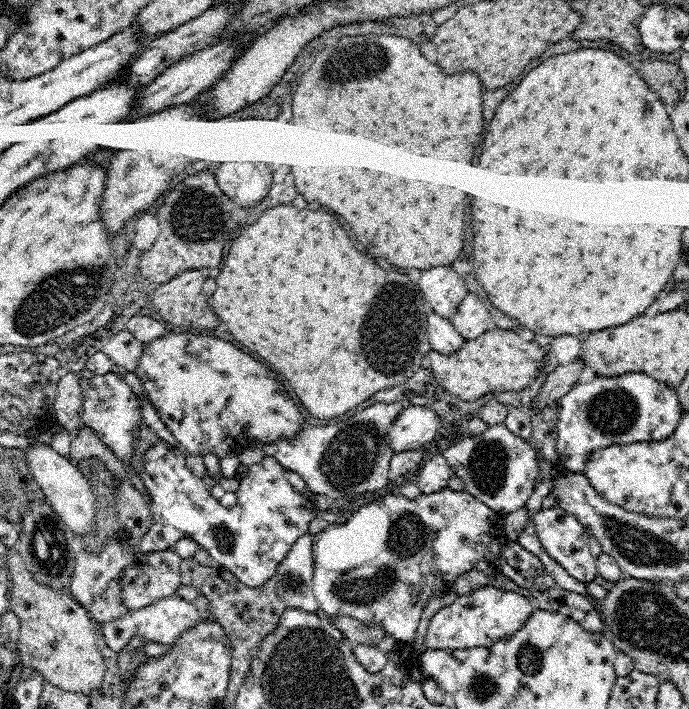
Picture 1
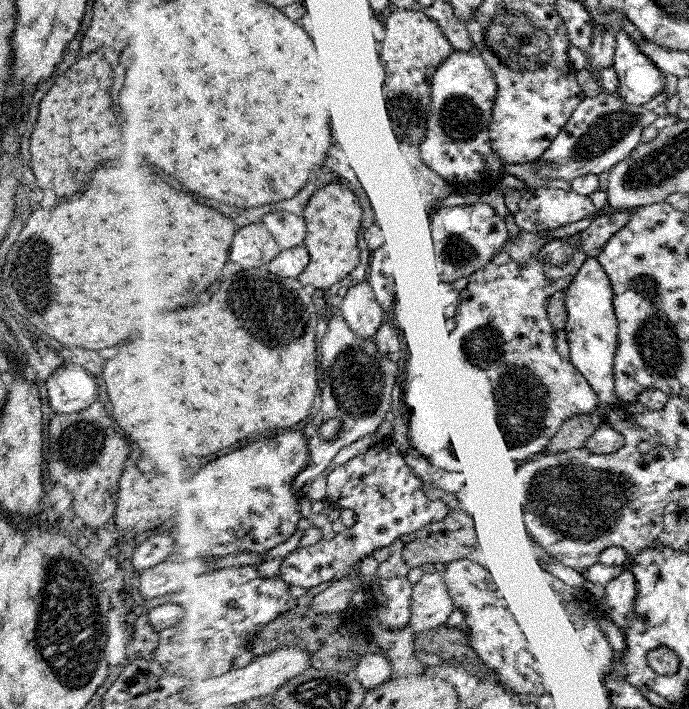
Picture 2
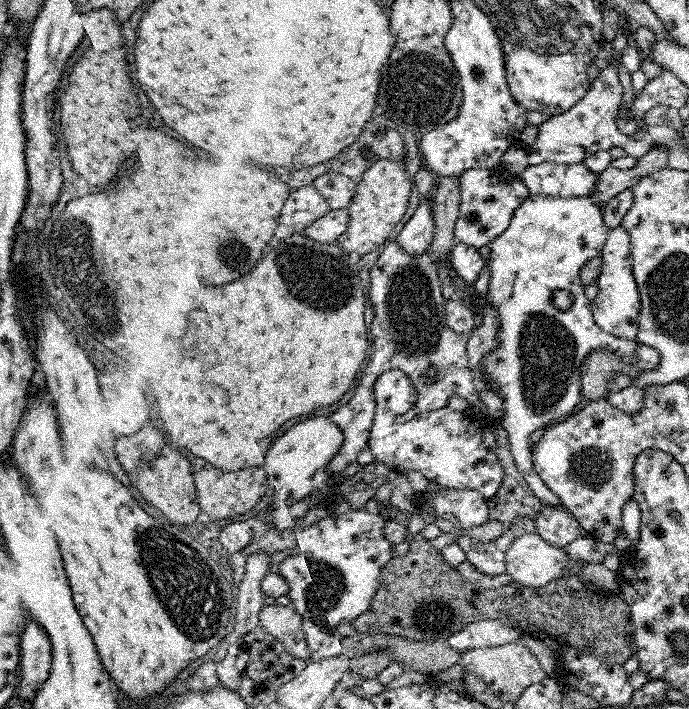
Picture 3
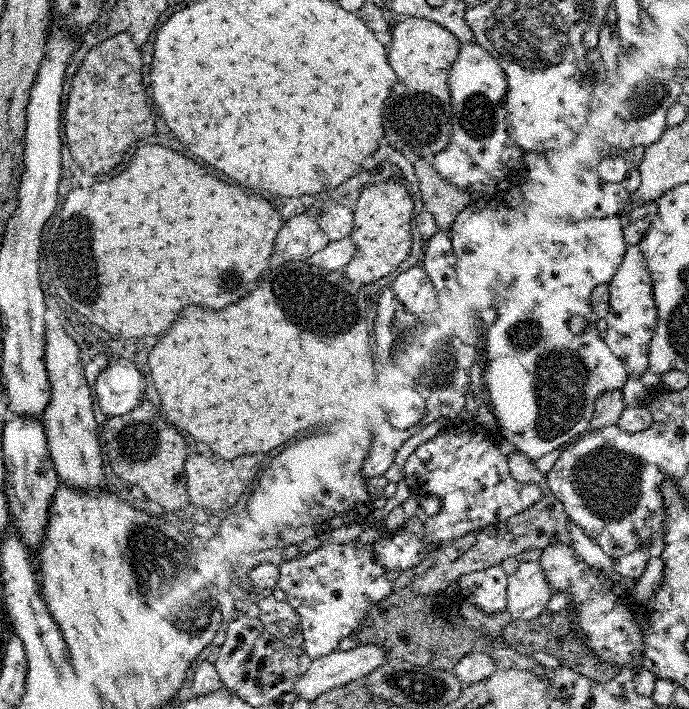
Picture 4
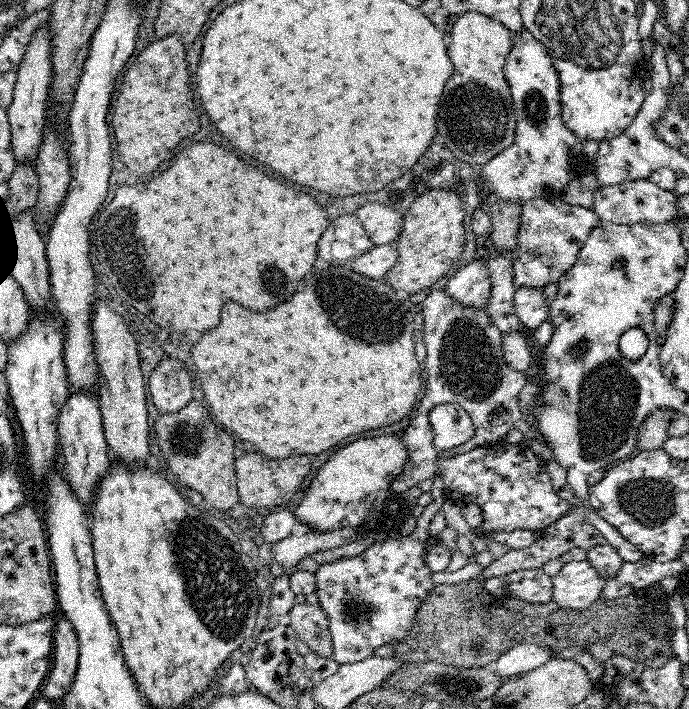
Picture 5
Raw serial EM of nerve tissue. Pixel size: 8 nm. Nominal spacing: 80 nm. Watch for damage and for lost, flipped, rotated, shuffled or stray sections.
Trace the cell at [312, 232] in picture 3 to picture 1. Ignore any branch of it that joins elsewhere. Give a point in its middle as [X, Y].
[442, 336]

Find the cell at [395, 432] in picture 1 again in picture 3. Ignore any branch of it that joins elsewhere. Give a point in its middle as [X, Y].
[417, 237]

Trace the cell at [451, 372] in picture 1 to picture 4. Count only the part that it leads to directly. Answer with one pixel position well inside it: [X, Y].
[382, 220]

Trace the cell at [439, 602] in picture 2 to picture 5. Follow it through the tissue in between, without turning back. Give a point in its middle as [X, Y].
[577, 588]

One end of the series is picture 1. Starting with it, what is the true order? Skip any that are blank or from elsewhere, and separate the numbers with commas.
1, 2, 4, 5, 3

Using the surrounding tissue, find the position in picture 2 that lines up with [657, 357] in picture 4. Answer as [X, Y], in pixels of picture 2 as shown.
[628, 375]

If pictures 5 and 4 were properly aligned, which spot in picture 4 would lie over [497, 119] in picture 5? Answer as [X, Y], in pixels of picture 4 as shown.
[439, 121]

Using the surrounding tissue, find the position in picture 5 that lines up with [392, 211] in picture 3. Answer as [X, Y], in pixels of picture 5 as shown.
[442, 251]

